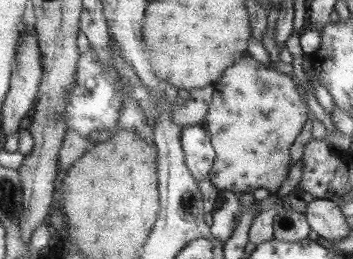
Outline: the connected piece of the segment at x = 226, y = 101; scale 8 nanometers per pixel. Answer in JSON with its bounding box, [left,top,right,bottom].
[204,55,311,197]

